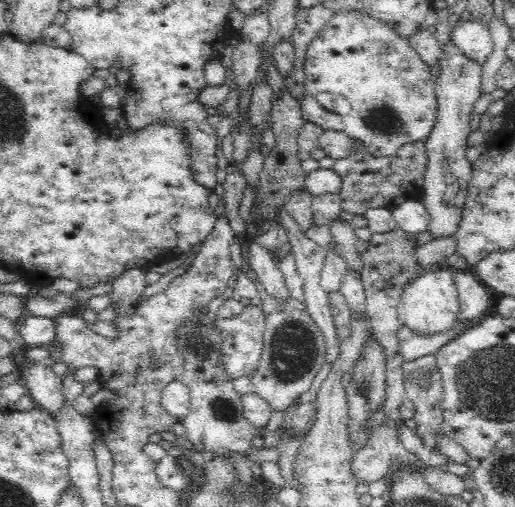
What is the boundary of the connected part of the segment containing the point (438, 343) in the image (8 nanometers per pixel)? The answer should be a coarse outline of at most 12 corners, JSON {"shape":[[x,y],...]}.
{"shape":[[470,322],[426,337],[404,325],[396,330],[398,353],[405,363],[436,353]]}

